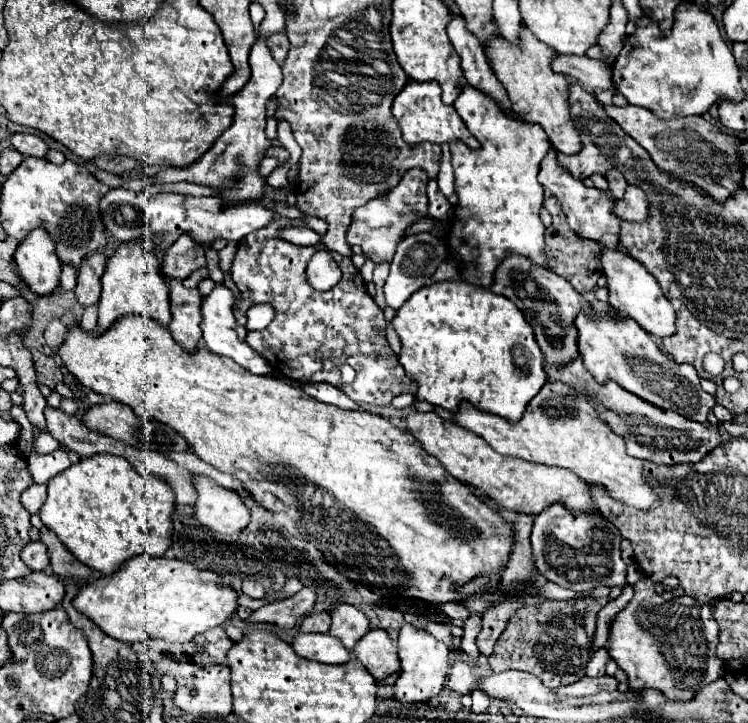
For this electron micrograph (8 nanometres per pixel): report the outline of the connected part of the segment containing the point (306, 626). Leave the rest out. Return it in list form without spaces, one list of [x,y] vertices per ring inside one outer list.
[[[329,612],[309,614],[301,624],[301,632],[329,632],[329,628],[331,628]]]

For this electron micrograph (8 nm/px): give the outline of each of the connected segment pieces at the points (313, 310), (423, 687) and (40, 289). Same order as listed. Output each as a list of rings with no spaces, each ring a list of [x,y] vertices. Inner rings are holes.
[[[279,216],[279,220],[271,220],[271,224],[249,233],[239,241],[237,254],[233,258],[231,277],[239,288],[239,302],[235,304],[235,316],[237,324],[245,326],[247,322],[247,310],[255,304],[269,304],[275,310],[273,322],[261,330],[261,332],[247,332],[247,344],[257,350],[275,370],[279,370],[283,376],[295,380],[295,382],[327,382],[331,386],[337,386],[347,392],[351,400],[357,404],[373,404],[373,406],[389,406],[391,400],[399,394],[417,392],[417,384],[407,378],[403,366],[399,364],[395,352],[389,348],[385,338],[385,318],[383,310],[375,304],[375,300],[365,292],[365,282],[359,274],[359,270],[353,268],[353,264],[345,262],[341,268],[347,268],[347,274],[343,274],[341,281],[329,292],[315,292],[305,278],[305,268],[309,258],[315,254],[315,250],[325,250],[323,242],[315,246],[295,246],[285,240],[277,238],[277,232],[283,226],[299,226],[301,220],[289,220]],[[349,364],[355,368],[357,376],[351,384],[345,384],[341,380],[341,366]]]
[[[403,624],[399,630],[399,658],[401,658],[401,676],[395,682],[395,702],[399,704],[417,704],[437,696],[443,690],[447,670],[451,666],[449,648],[435,640],[427,630]]]
[[[35,228],[15,250],[15,264],[21,280],[31,292],[49,296],[59,286],[61,262],[55,256],[55,244],[43,228]]]

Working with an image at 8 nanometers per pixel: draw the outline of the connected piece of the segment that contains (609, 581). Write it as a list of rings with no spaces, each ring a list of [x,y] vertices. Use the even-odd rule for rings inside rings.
[[[553,504],[551,508],[535,516],[531,532],[535,566],[541,576],[575,592],[595,590],[597,586],[627,586],[627,564],[621,560],[619,544],[621,536],[615,524],[611,524],[599,514],[573,516],[561,504]]]

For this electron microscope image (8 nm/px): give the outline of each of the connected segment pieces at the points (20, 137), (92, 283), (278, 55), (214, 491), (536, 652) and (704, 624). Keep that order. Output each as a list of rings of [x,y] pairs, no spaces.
[[[11,134],[11,146],[19,150],[23,156],[45,156],[47,154],[47,144],[35,136],[35,134]]]
[[[101,252],[89,256],[83,260],[79,272],[77,272],[77,286],[75,296],[81,306],[93,306],[101,296],[101,276],[105,272],[105,256]]]
[[[271,34],[271,36],[267,36],[267,46],[269,46],[273,58],[279,64],[283,64],[285,58],[287,58],[287,52],[289,52],[289,40],[287,40],[287,36],[285,34]]]
[[[195,476],[195,488],[199,494],[195,504],[195,518],[203,526],[219,534],[235,534],[247,528],[251,520],[249,508],[243,504],[237,492],[221,488],[207,476]]]
[[[585,598],[585,600],[541,600],[533,606],[523,606],[509,620],[507,628],[495,644],[495,652],[489,656],[493,672],[523,670],[535,674],[547,688],[559,688],[577,682],[585,676],[585,666],[595,638],[597,612],[609,602],[609,598]]]
[[[641,578],[635,584],[635,596],[629,606],[617,614],[615,622],[611,624],[609,634],[609,652],[619,664],[619,668],[627,674],[629,690],[643,692],[645,688],[653,688],[663,692],[669,700],[693,700],[695,692],[719,676],[723,676],[725,666],[715,656],[715,646],[719,638],[719,628],[713,618],[713,610],[709,604],[699,604],[689,596],[671,596],[665,598],[655,592],[655,584],[651,578]]]

